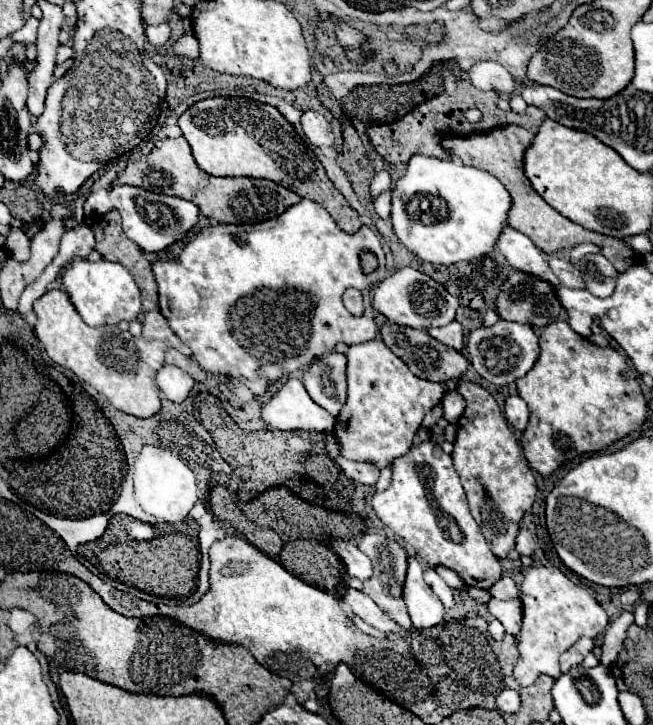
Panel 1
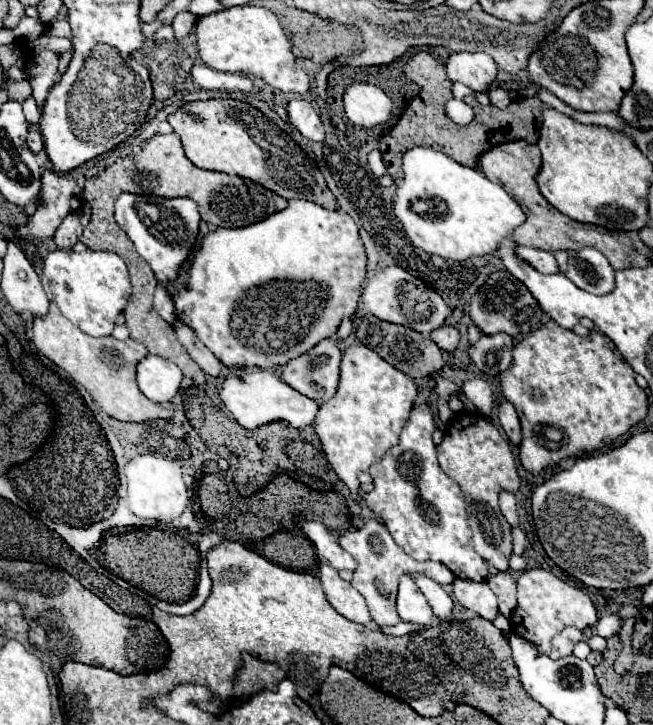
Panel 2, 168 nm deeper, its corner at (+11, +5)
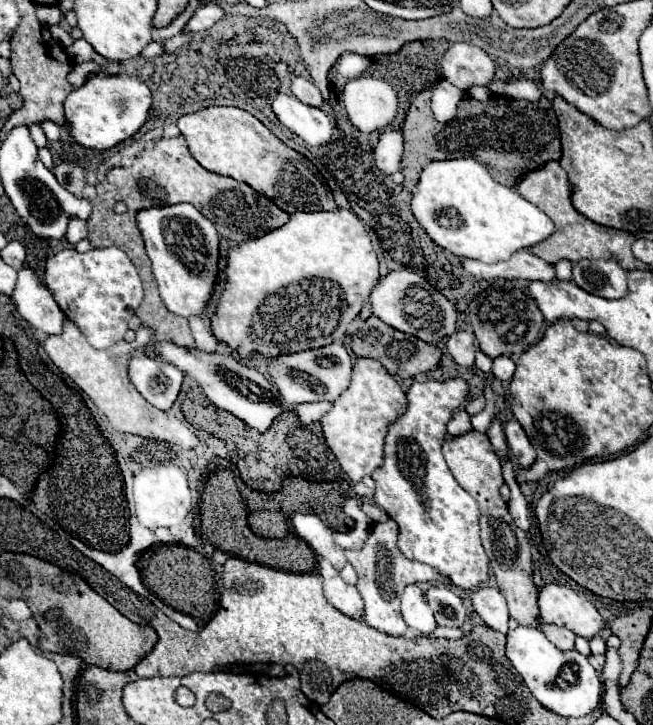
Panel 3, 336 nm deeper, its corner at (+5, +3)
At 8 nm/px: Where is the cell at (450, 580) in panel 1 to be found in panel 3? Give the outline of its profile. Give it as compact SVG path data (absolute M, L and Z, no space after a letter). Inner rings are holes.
M393 519L385 523L375 523L365 545L357 551L345 551L345 555L347 555L347 561L355 567L357 577L359 577L357 589L365 601L365 613L361 619L377 631L401 637L409 629L399 613L399 595L403 593L403 589L419 581L447 585L447 579L443 579L443 575L439 575L439 571L435 571L433 567L405 559L405 555L397 547L397 535L399 535L399 527Z

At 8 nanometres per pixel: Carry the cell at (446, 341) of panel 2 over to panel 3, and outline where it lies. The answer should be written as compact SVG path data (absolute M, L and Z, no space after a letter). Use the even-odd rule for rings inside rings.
M455 331L455 335L451 335L449 341L447 341L447 351L455 359L455 363L459 363L463 367L473 367L475 365L475 339L473 339L473 333Z

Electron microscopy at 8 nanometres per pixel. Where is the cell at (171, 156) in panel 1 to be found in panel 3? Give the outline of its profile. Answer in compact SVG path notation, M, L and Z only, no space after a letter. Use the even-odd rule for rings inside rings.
M164 127L155 128L146 133L138 132L133 137L127 140L145 140L146 148L136 157L125 157L123 165L111 169L107 173L107 177L97 185L97 197L93 199L93 213L91 217L87 219L87 225L89 225L89 241L93 247L119 247L123 249L129 259L135 263L139 275L141 275L141 281L143 281L143 287L145 287L145 299L143 303L139 305L139 309L135 311L135 315L143 321L143 325L147 327L153 327L155 329L155 337L153 337L153 343L155 339L167 339L179 347L195 347L195 341L191 337L191 331L189 331L189 325L187 325L187 319L185 317L177 317L173 315L171 311L167 311L167 307L163 305L161 297L159 297L159 291L157 291L157 283L155 283L155 277L151 275L151 265L149 265L149 257L145 253L145 243L143 243L143 237L141 237L141 231L137 225L127 225L127 219L129 217L135 217L137 211L141 209L149 209L149 207L163 207L165 201L167 205L175 205L175 203L191 203L197 211L201 211L213 225L215 229L219 231L221 237L233 241L233 243L243 243L247 239L255 239L255 237L261 237L273 229L279 229L283 227L287 221L289 221L289 215L285 211L281 211L273 201L269 201L265 195L257 193L255 189L251 189L247 183L239 183L231 177L223 177L223 175L217 175L217 173L211 173L207 169L203 169L189 153L187 149L187 143L185 143L185 137L179 135L179 137L172 137L173 139L163 139ZM123 201L127 205L127 213L119 215L115 213L115 203Z

